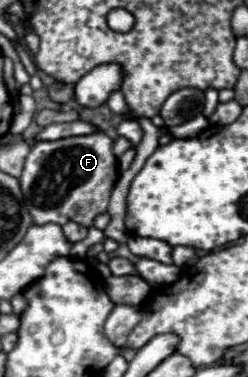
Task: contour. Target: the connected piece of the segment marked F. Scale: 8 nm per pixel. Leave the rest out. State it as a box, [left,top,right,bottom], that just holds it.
[19,133,119,227]

